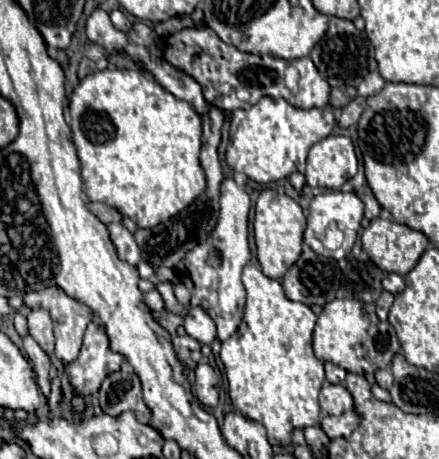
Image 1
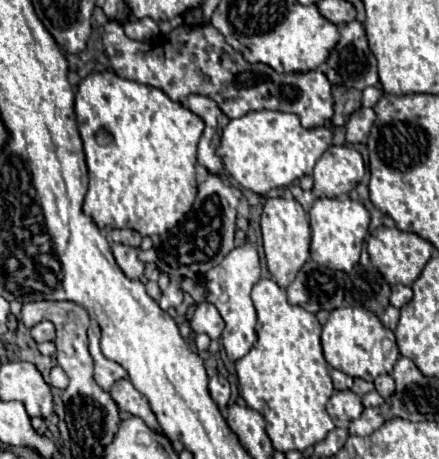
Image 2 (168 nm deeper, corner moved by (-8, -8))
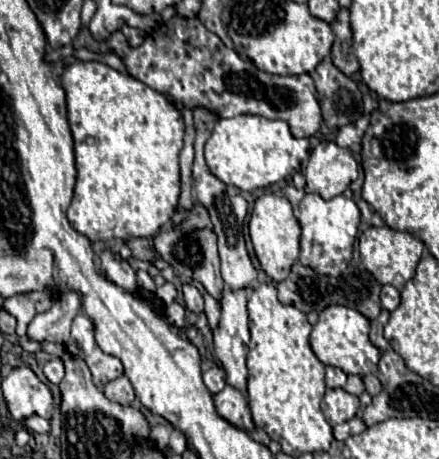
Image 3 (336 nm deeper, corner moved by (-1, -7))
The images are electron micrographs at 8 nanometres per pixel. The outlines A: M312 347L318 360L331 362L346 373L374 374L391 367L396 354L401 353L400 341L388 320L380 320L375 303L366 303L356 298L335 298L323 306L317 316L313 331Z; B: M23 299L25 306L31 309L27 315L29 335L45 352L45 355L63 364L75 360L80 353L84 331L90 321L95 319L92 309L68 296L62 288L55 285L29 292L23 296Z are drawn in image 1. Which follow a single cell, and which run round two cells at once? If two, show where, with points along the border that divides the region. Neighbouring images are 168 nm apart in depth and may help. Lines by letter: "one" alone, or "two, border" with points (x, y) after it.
A: one
B: two, border (31, 309), (43, 307), (49, 313), (54, 337), (54, 359)

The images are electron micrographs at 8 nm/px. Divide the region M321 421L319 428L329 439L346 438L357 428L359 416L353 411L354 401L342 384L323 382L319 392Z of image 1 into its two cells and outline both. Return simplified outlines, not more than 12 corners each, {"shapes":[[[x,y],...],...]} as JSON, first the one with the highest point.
{"shapes":[[[323,382],[322,415],[353,411],[354,401],[342,384]],[[356,411],[322,415],[319,428],[329,439],[346,438],[357,428]]]}

